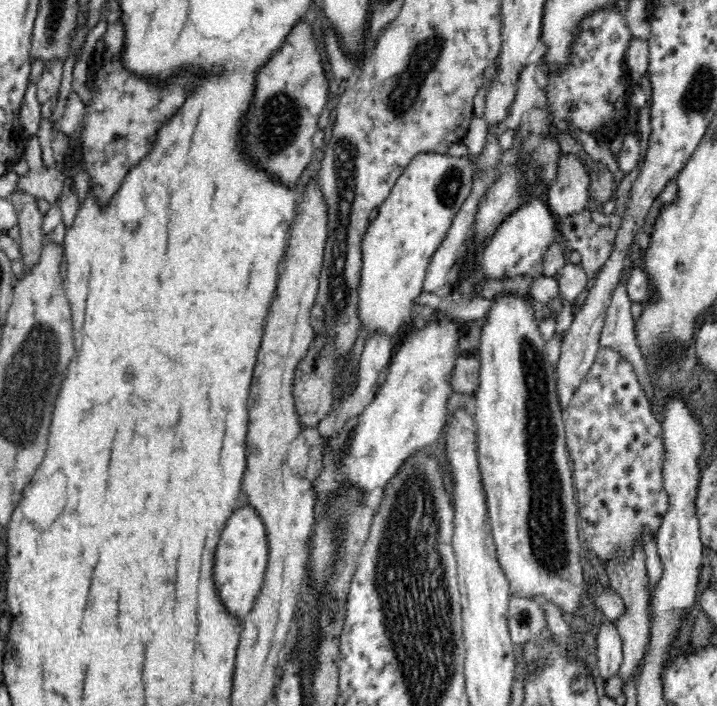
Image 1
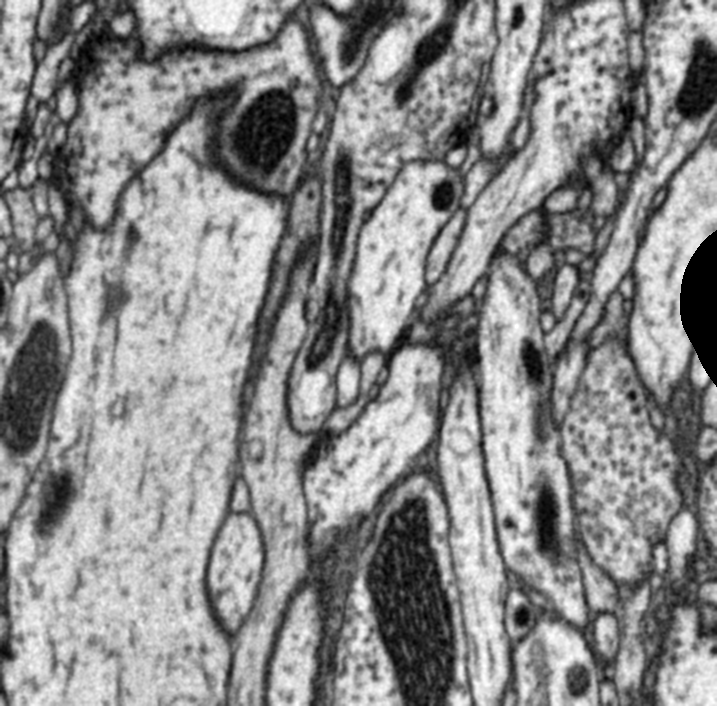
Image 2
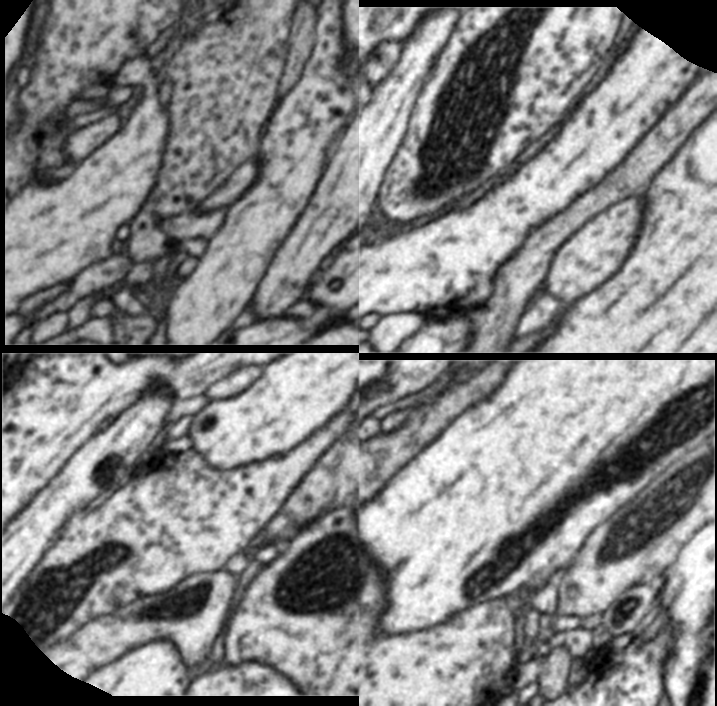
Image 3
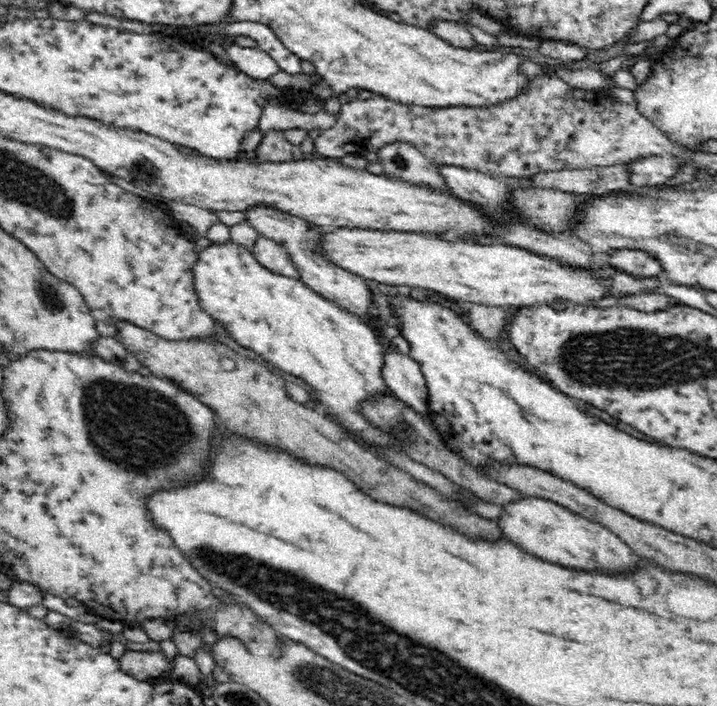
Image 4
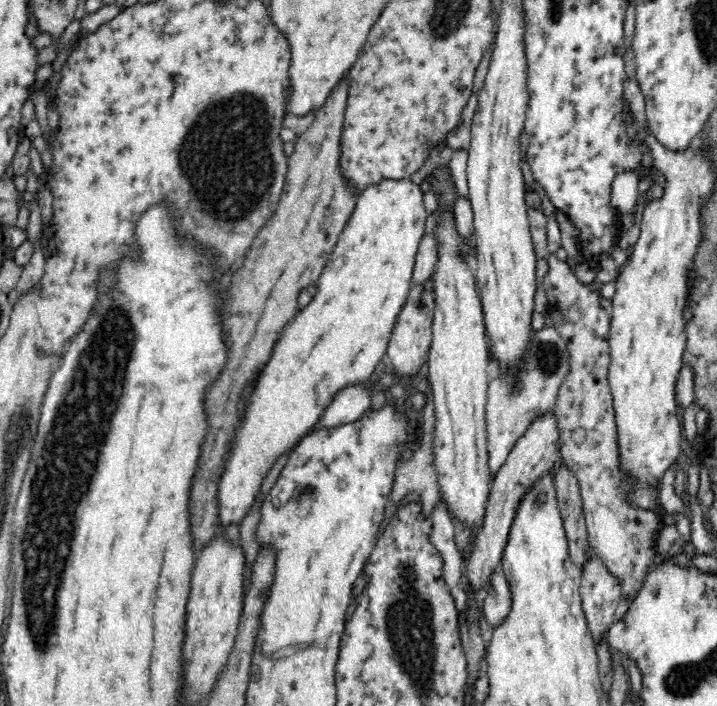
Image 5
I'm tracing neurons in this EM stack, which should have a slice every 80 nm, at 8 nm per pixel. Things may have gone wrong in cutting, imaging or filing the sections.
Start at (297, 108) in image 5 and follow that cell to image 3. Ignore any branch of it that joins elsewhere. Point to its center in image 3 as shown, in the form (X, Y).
(191, 615)

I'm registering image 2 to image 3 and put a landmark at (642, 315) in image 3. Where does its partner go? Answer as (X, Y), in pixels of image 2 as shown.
(153, 554)

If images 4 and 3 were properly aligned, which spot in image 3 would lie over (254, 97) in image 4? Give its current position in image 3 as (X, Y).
(86, 339)

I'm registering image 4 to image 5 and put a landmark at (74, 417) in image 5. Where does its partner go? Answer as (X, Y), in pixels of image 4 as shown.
(362, 645)

